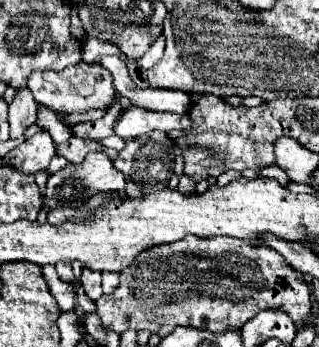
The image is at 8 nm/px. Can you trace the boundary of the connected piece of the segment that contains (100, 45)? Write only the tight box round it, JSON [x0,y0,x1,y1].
[82,38,124,63]

